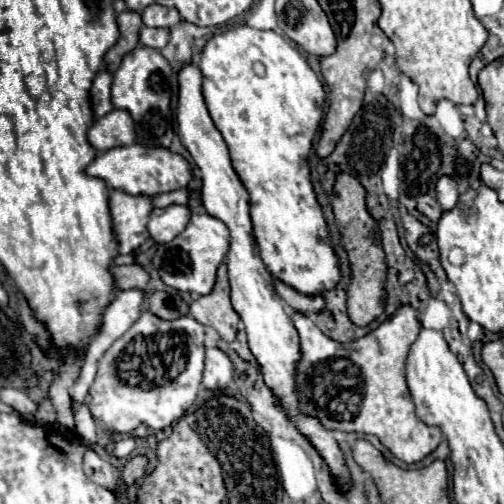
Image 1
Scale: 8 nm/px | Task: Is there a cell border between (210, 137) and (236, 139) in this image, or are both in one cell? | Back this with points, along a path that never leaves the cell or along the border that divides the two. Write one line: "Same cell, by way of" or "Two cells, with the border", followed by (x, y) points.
Two cells, with the border (199, 69), (203, 76), (202, 92), (209, 115), (227, 144), (232, 168), (235, 168), (241, 183), (249, 192), (251, 218)

